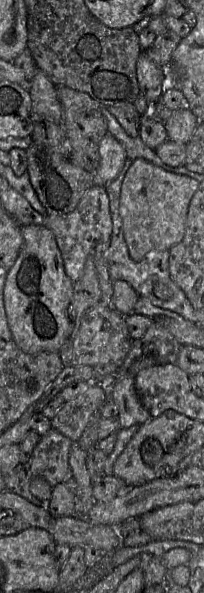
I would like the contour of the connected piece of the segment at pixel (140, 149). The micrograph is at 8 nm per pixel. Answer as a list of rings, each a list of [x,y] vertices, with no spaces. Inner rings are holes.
[[[101,107],[101,112],[107,120],[108,132],[112,134],[125,148],[126,155],[131,160],[143,158],[152,164],[168,171],[171,166],[161,161],[155,150],[151,149],[143,143],[140,136],[131,137],[121,127],[117,119],[109,112],[107,107]]]

